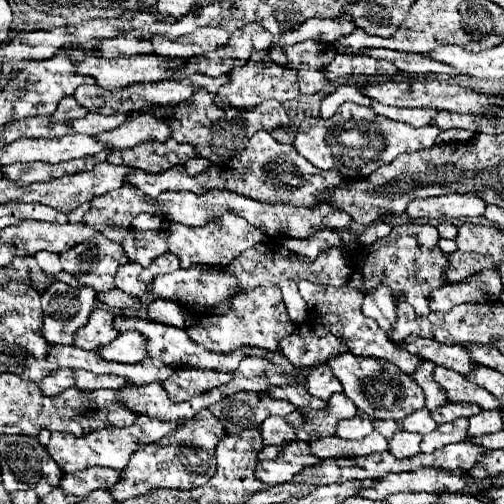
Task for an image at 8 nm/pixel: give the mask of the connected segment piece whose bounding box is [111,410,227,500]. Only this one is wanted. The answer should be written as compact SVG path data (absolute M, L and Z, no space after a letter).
M201 410L193 420L177 428L177 432L171 432L169 436L161 438L157 444L147 444L143 450L137 450L127 464L127 480L115 484L111 488L111 494L117 496L117 500L127 500L161 488L191 490L207 484L217 468L215 448L225 434L227 430L221 424L221 420L217 420L209 410Z

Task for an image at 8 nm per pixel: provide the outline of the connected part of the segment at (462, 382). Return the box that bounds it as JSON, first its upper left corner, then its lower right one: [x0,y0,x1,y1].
[435,366,499,410]

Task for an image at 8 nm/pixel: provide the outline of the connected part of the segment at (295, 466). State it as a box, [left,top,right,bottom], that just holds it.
[255,440,319,486]

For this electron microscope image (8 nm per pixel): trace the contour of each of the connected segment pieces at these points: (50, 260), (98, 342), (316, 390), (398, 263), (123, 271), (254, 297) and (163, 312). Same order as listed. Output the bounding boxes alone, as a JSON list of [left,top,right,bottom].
[[35,252,61,274],[75,308,117,352],[307,366,343,400],[349,224,449,316],[115,262,147,298],[187,286,295,354],[147,300,185,328]]

